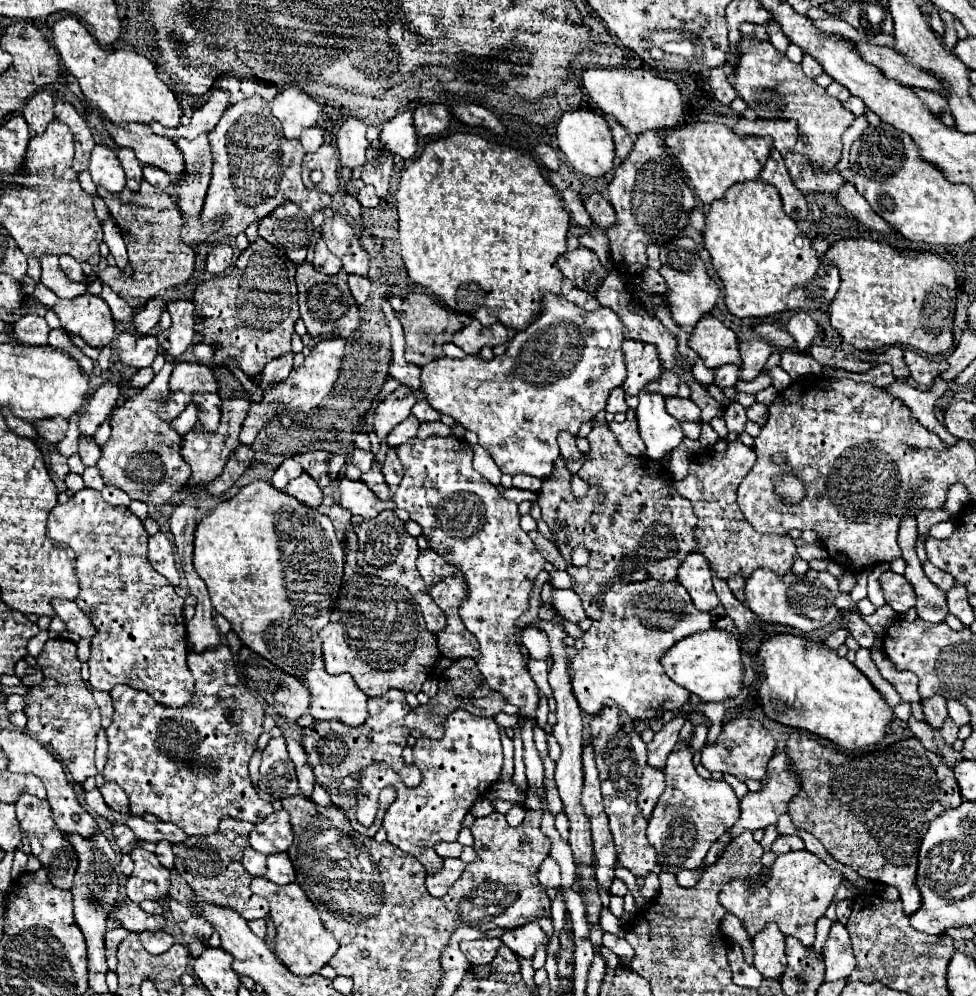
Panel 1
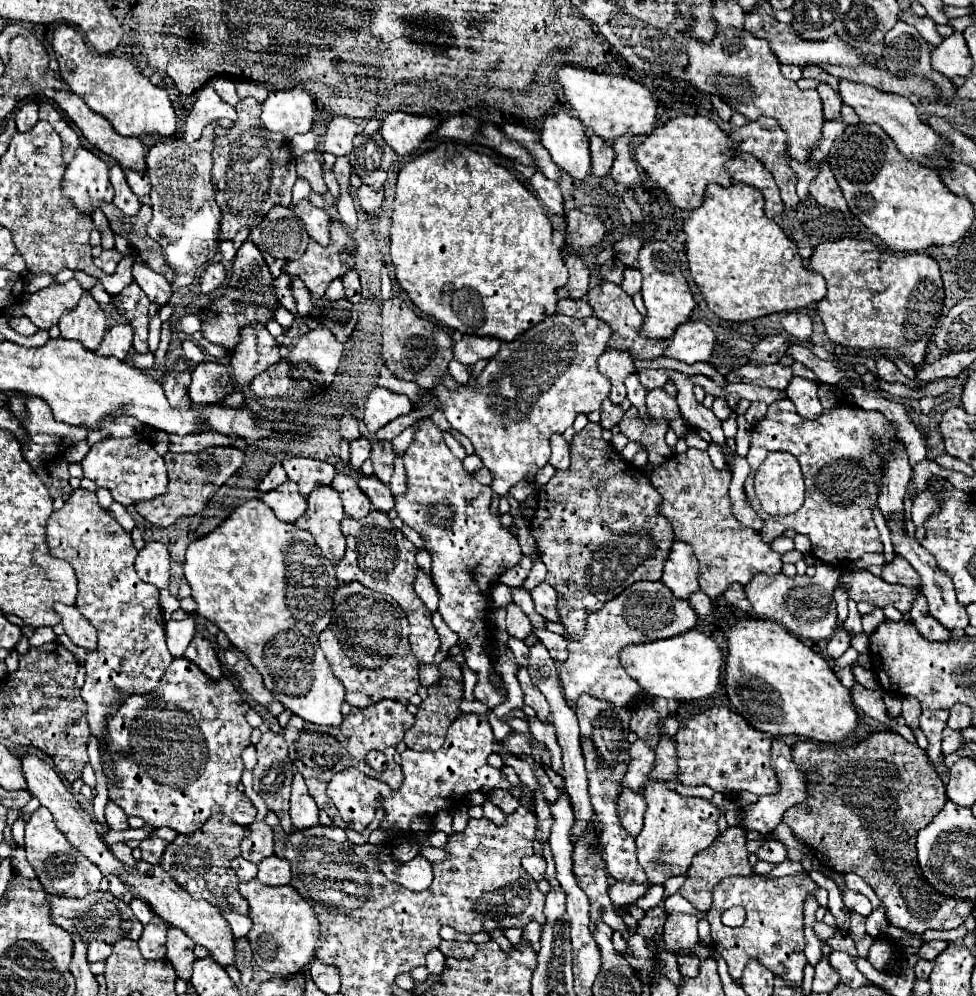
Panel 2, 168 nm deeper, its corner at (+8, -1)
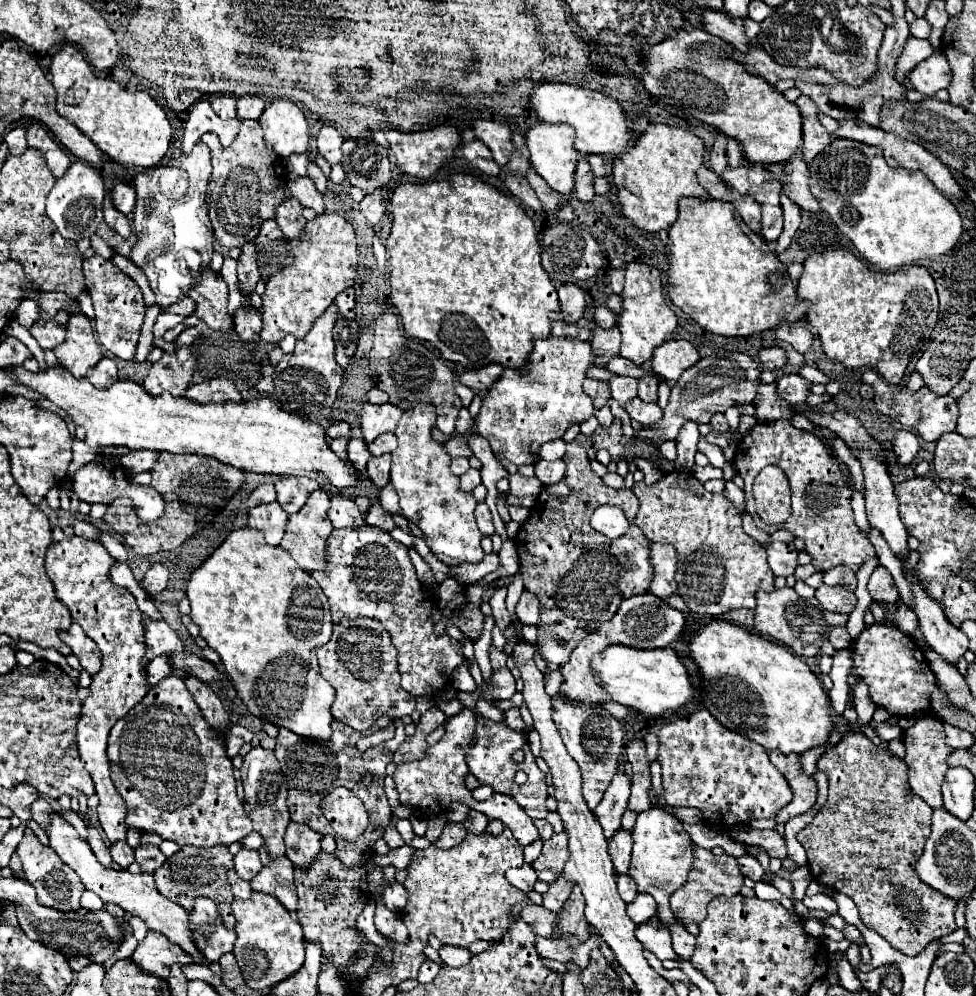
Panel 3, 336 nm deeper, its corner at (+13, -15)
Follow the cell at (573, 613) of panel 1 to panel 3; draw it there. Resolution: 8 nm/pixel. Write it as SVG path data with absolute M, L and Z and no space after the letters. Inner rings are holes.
M523 591L517 609L515 609L517 617L521 623L529 623L529 625L539 625L539 599L535 599L535 595L531 595L529 591Z

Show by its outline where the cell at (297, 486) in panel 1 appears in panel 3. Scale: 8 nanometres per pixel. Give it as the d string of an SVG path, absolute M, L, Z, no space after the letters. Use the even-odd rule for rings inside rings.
M273 501L273 503L249 509L247 525L253 529L261 529L269 545L279 545L283 531L287 527L287 519L289 519L287 511L283 511L283 507L279 507L279 503Z

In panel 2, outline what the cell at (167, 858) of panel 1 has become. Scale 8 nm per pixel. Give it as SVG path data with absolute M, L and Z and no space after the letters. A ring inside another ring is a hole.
M148 837L144 841L140 841L140 851L142 851L142 859L152 863L152 865L158 865L160 863L160 857L166 849L166 841L164 839L158 839L158 837Z

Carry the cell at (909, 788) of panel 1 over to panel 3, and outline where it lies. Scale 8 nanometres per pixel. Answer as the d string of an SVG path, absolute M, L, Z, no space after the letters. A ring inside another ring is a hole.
M851 733L821 755L817 769L829 777L829 797L815 819L797 833L797 841L807 851L811 875L819 883L851 897L859 907L863 923L877 931L893 949L901 951L903 955L917 955L933 939L955 931L957 925L953 921L953 913L957 901L947 899L945 895L939 895L939 891L927 887L917 877L913 867L915 859L919 859L923 851L925 841L929 839L933 809L927 807L923 799L917 799L919 795L911 793L911 785L907 783L907 763L895 757L891 751L877 747L863 733Z

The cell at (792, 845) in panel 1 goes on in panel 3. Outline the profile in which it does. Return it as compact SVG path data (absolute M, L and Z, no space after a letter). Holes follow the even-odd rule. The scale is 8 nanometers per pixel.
M743 855L739 857L739 865L741 865L741 873L745 877L751 877L753 881L761 881L761 877L765 875L765 869L761 867L761 863L757 861L757 857L753 855Z

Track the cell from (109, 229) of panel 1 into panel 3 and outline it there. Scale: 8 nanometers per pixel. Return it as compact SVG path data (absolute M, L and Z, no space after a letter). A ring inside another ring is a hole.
M93 255L83 261L83 273L85 273L87 291L89 291L89 295L93 299L93 307L95 307L97 341L105 349L109 349L115 357L133 359L135 349L137 349L139 331L143 325L143 317L145 317L145 303L143 303L141 289L129 275L125 275L109 259L103 259L99 255Z

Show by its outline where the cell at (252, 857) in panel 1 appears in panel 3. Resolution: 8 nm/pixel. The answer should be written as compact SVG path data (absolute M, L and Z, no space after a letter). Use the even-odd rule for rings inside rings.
M229 869L229 871L227 871L227 879L229 879L231 891L233 891L235 897L239 897L239 899L249 899L249 895L253 893L253 889L251 889L251 885L249 885L247 881L243 881L243 879L235 873L235 869Z

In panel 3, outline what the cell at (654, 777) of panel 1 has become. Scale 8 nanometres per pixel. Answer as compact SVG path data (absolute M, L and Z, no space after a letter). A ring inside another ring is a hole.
M619 827L619 831L615 831L613 839L609 841L609 855L613 861L615 873L627 873L629 871L631 847L633 847L633 833Z

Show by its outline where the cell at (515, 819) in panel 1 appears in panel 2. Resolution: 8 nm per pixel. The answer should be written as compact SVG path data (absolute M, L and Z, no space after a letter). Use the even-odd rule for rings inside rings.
M486 801L484 805L482 805L482 809L484 809L484 817L488 817L490 821L496 821L496 823L504 823L504 819L506 819L506 815L492 803L492 801Z

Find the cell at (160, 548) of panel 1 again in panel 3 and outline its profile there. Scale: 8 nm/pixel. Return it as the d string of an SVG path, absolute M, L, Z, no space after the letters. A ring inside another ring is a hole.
M153 563L149 567L149 571L145 573L145 577L141 579L141 587L153 597L153 595L161 593L167 587L167 579L169 579L167 567L161 565L161 563Z

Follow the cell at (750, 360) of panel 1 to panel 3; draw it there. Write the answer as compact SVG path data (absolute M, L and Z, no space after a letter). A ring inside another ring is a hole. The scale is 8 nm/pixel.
M769 347L769 349L761 349L759 351L759 363L763 369L769 369L769 371L779 371L785 367L787 363L787 355L781 347Z

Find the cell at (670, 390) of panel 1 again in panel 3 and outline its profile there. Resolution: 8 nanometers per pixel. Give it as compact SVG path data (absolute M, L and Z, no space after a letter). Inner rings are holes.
M657 377L639 379L639 397L643 401L657 401L657 387L659 387L659 379Z

